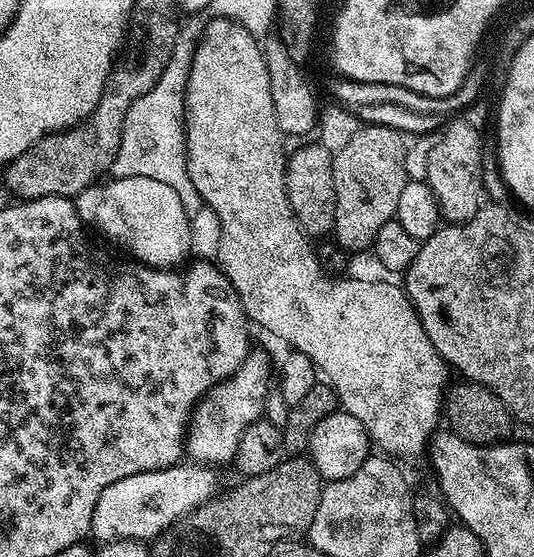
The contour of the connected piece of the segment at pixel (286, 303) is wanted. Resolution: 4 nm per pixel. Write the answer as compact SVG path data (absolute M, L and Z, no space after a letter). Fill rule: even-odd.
M209 17L209 22L205 24L204 30L199 31L196 40L196 51L192 57L192 67L190 76L186 84L184 93L184 150L188 154L188 175L194 184L194 188L200 193L201 203L208 206L216 213L216 218L220 221L220 239L216 242L215 261L218 263L221 272L230 280L234 292L238 292L238 300L242 304L249 323L261 326L264 330L269 330L276 338L281 338L297 354L310 356L317 371L326 377L327 385L336 391L336 397L343 413L354 416L362 428L366 428L369 439L381 446L383 453L388 456L400 458L416 458L420 453L429 449L432 435L437 433L439 424L442 422L442 407L446 387L449 385L450 367L447 362L438 356L434 344L430 344L430 336L426 336L426 328L416 315L416 309L412 302L404 293L403 285L392 282L367 282L364 278L340 278L344 276L333 276L325 272L318 259L314 257L314 246L310 241L300 221L296 219L296 213L290 208L290 200L286 192L286 180L284 179L284 168L286 165L286 149L284 142L286 135L278 128L278 120L274 112L274 100L270 96L270 76L264 60L264 51L257 35L248 30L242 24L238 24L229 18Z

